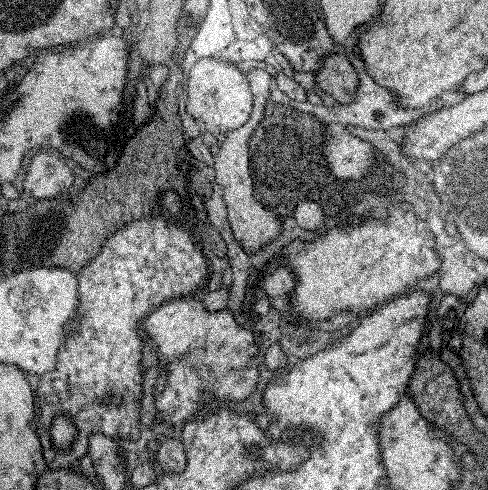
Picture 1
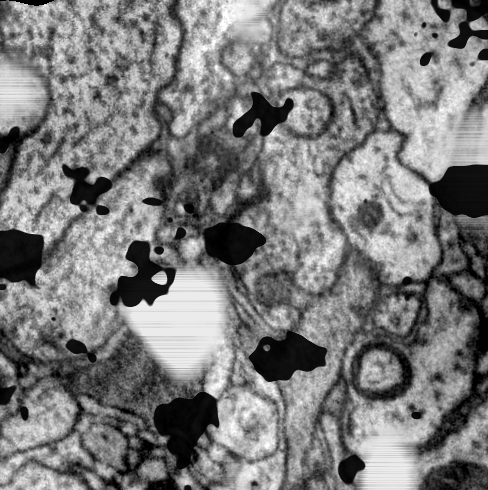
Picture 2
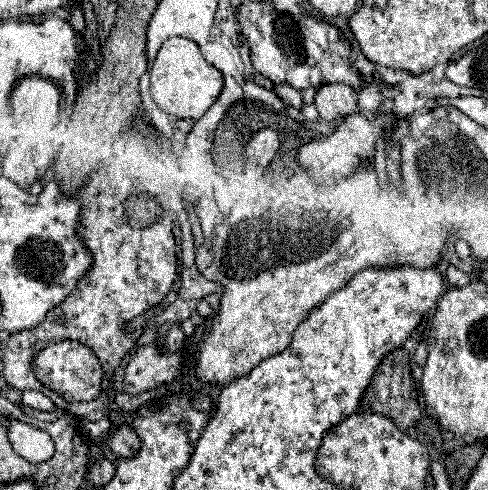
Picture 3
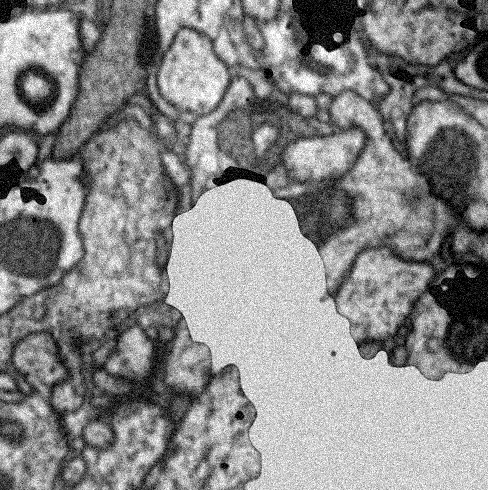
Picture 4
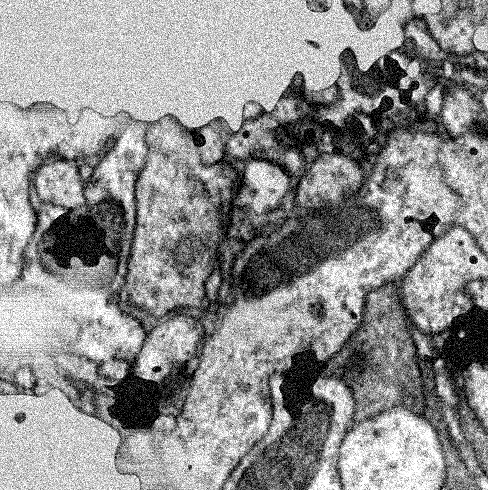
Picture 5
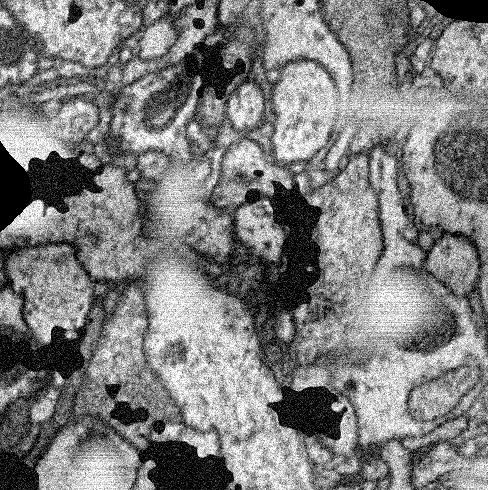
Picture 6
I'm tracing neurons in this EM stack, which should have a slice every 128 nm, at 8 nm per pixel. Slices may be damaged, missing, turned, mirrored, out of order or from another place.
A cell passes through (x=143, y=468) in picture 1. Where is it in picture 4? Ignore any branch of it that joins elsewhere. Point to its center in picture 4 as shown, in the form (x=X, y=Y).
(x=73, y=474)

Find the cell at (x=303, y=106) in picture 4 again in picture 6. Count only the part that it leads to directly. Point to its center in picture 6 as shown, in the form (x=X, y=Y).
(x=151, y=166)

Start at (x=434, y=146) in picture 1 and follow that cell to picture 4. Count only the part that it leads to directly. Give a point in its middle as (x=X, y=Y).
(x=323, y=157)

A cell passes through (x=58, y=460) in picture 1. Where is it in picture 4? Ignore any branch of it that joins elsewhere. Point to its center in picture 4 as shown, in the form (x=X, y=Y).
(x=127, y=202)

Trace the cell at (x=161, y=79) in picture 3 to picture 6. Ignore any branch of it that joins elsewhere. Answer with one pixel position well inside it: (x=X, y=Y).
(x=304, y=101)

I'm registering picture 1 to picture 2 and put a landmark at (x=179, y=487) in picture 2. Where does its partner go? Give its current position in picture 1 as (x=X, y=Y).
(x=292, y=40)

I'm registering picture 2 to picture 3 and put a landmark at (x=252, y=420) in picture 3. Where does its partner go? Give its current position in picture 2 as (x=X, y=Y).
(x=122, y=107)

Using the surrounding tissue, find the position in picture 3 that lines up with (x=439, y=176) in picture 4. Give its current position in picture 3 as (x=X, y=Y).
(x=438, y=176)

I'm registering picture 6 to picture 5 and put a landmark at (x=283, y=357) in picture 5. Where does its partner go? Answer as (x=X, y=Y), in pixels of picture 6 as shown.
(x=209, y=398)

